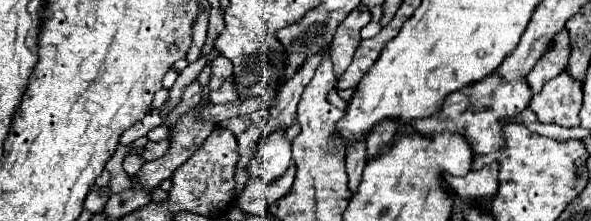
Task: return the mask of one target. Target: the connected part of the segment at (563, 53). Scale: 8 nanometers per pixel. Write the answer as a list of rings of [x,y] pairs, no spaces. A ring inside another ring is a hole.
[[[561,30],[555,36],[555,44],[553,48],[539,60],[539,64],[535,64],[535,68],[527,74],[527,82],[533,90],[533,94],[537,94],[543,84],[551,78],[555,78],[557,74],[561,74],[567,68],[567,58],[571,56],[571,42],[569,42],[569,32]]]

